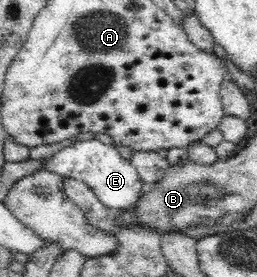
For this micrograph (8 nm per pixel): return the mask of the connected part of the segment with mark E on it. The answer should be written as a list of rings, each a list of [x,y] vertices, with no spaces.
[[[82,139],[66,145],[46,159],[41,167],[42,170],[55,172],[62,178],[72,177],[80,180],[82,184],[88,185],[98,200],[113,212],[132,209],[146,188],[134,166],[116,151],[116,146],[104,144],[97,139]]]

